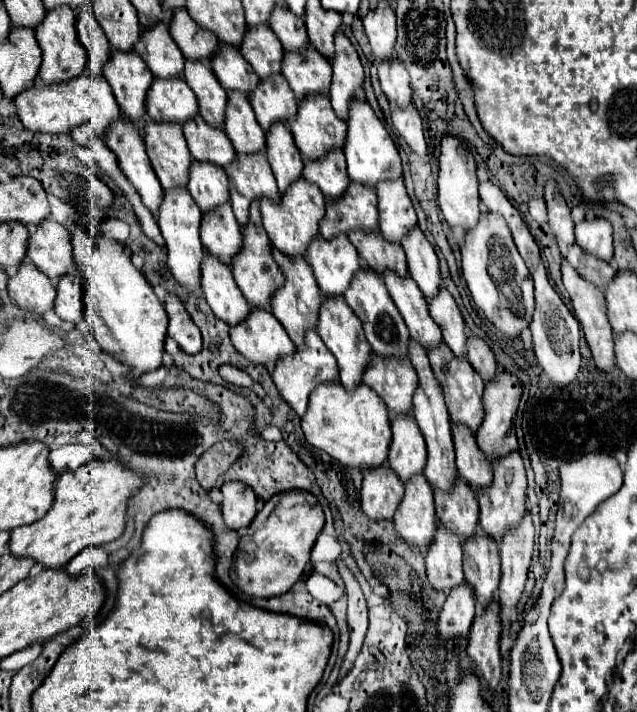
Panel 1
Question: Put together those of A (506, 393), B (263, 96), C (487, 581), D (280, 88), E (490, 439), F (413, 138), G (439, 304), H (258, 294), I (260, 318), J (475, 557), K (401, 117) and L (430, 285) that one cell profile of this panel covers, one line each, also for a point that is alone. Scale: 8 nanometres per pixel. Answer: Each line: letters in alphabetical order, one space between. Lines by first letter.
A E
B D
C J
F K
G
H
I
L

